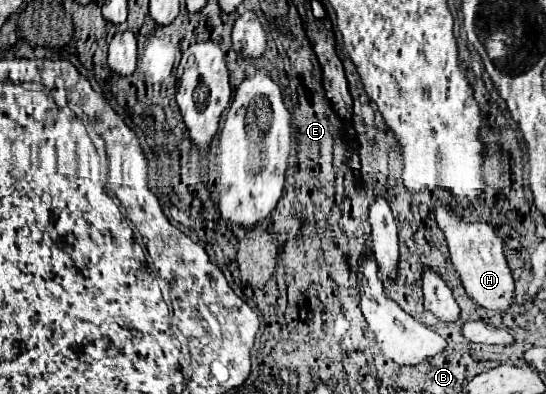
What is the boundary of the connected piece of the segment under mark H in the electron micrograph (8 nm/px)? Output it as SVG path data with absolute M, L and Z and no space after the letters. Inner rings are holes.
M440 199L434 203L434 217L446 237L452 265L458 271L462 285L466 293L470 295L470 299L486 309L506 309L514 297L514 281L506 265L504 243L492 229L492 225L486 221L474 221L474 223L462 221L450 209L450 205Z

